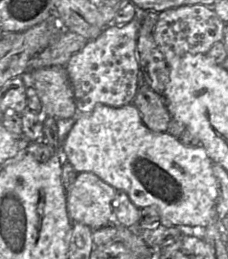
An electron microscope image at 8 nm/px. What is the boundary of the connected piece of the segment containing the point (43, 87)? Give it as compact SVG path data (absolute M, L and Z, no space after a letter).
M63 66L43 67L20 76L27 87L34 87L42 110L57 119L77 116L73 90Z

